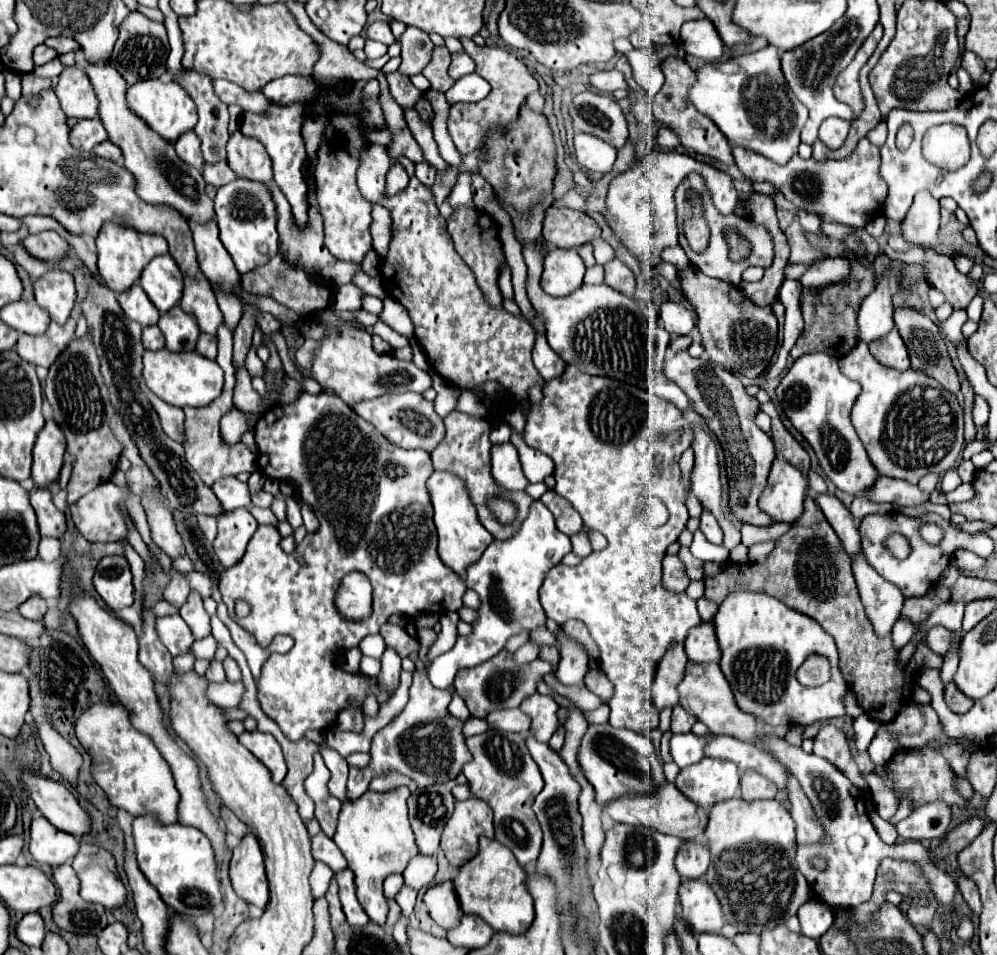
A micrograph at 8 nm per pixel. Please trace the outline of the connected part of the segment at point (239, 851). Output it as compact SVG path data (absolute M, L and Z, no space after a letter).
M250 832L234 848L230 860L230 878L236 894L258 908L268 904L268 880L262 862L262 848Z

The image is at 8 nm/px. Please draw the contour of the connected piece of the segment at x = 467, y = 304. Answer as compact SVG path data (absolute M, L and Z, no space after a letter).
M400 156L398 162L406 168L410 184L394 196L378 196L374 200L392 214L392 242L388 256L380 264L386 290L408 310L416 340L438 376L462 390L474 390L488 380L496 382L502 394L500 408L504 410L514 402L528 400L532 386L544 388L546 384L532 362L534 328L524 316L514 316L504 308L488 304L474 272L454 250L446 220L434 204L432 190L414 176L414 164L406 156Z

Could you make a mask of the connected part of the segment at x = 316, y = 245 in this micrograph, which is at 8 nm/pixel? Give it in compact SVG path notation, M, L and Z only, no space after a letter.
M268 182L266 184L272 198L274 198L274 204L276 204L276 212L278 212L278 220L276 220L276 228L278 228L279 234L279 246L284 248L284 252L288 254L288 260L290 262L298 262L304 264L304 268L310 272L310 274L320 274L322 278L330 280L334 286L340 286L340 284L348 284L352 282L352 278L360 272L360 264L348 264L348 262L342 262L342 260L336 260L332 258L332 254L328 252L328 248L324 246L324 220L320 216L320 206L316 204L316 186L315 184L310 184L310 192L308 192L308 204L310 204L310 220L308 220L308 228L296 228L294 226L294 218L292 218L291 206L282 196L280 188L276 188L274 182Z

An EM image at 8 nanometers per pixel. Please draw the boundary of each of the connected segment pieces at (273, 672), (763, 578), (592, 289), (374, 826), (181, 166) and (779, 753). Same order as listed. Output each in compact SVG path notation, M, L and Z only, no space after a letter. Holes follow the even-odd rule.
M304 392L290 408L272 408L270 414L274 424L256 426L256 442L260 450L258 468L272 480L298 484L300 498L302 502L312 506L316 518L320 520L320 528L306 534L304 542L298 544L296 554L287 554L280 547L282 537L277 528L259 525L256 534L248 542L242 560L228 568L228 572L224 572L224 576L220 578L220 592L224 604L228 606L230 618L238 622L248 634L252 634L262 648L270 646L276 634L288 634L294 638L294 648L288 654L270 654L270 658L262 666L256 686L262 712L280 726L288 740L296 742L304 736L306 730L326 730L326 726L332 726L338 710L348 704L348 696L356 696L362 702L366 692L374 692L378 702L388 700L384 692L376 688L374 678L342 672L334 664L344 650L358 646L364 636L376 634L378 628L392 614L406 614L414 618L420 612L442 616L460 610L466 584L456 572L448 570L448 566L442 564L436 552L432 504L426 490L426 480L430 478L432 466L430 454L426 454L424 450L408 452L392 446L388 440L384 440L384 436L376 432L372 424L362 420L354 410L350 418L348 404L328 392L322 392L318 396ZM298 556L306 560L306 565L295 560ZM346 572L362 572L370 578L372 614L364 620L346 620L334 606L340 580L346 576ZM238 598L250 602L252 606L252 612L246 618L238 618L234 614L234 602Z
M806 496L804 500L804 512L802 516L798 518L798 522L792 524L792 528L782 534L778 540L776 540L776 546L772 550L772 554L768 556L768 560L764 560L762 564L756 564L756 562L744 562L744 564L738 564L738 562L728 562L716 576L710 576L710 578L704 578L704 596L706 600L712 600L716 604L720 604L730 592L736 592L736 590L750 590L750 592L764 592L764 594L770 594L778 600L782 600L788 608L792 610L798 610L802 614L808 614L810 618L814 618L834 640L836 640L836 646L838 646L838 652L840 652L840 670L852 690L852 694L856 696L860 708L876 722L892 722L900 708L904 708L904 704L908 704L908 700L912 698L912 690L916 686L916 680L918 680L918 672L922 668L940 668L942 666L942 656L932 652L924 642L918 642L916 646L916 652L912 654L912 658L906 662L906 664L900 664L898 662L898 648L894 648L894 642L892 642L892 636L886 636L886 638L880 638L876 636L866 612L864 612L864 606L860 602L860 594L858 594L858 588L856 588L856 582L854 582L854 576L852 576L852 568L850 568L850 556L844 552L842 548L842 542L838 540L836 532L832 530L832 526L826 522L824 514L820 512L820 508L816 506L816 502Z
M538 246L524 248L524 260L528 266L528 280L526 290L532 306L546 318L546 338L552 350L566 362L576 364L586 374L608 376L632 386L640 386L652 390L656 396L670 400L680 410L692 410L692 402L688 396L670 380L658 378L658 366L654 364L654 340L646 334L646 316L640 308L640 302L616 292L602 284L582 284L570 296L554 298L548 296L540 288L540 274L542 274L542 260L550 248Z
M400 786L388 792L372 792L366 790L354 802L342 802L338 830L334 834L336 846L348 860L348 868L354 872L356 882L356 896L370 916L372 922L384 924L388 916L388 902L382 894L382 882L390 874L402 874L408 866L408 860L418 854L414 844L414 832L408 822L408 808L406 800L410 790Z
M88 62L84 66L84 72L88 74L96 96L100 100L100 120L110 136L110 140L120 146L124 152L124 166L136 176L138 180L138 196L146 200L148 204L168 204L176 208L184 218L194 218L196 222L208 222L214 218L214 202L204 192L204 178L202 174L192 168L190 164L184 164L176 152L174 144L152 132L144 120L138 120L138 116L128 108L126 102L126 80L112 68L110 62Z
M764 736L762 742L796 776L804 794L812 802L816 818L820 820L820 824L824 824L824 840L820 840L820 844L798 844L798 848L796 848L798 868L804 874L804 878L808 880L814 900L820 900L822 904L826 904L830 908L856 908L856 906L868 902L872 896L876 870L878 870L880 862L886 858L892 858L892 860L906 860L906 862L920 866L922 876L932 886L936 902L944 904L944 906L954 904L956 882L952 880L952 876L946 870L940 870L934 864L930 850L922 842L900 842L894 846L884 844L878 838L878 834L868 818L866 804L864 804L864 798L860 796L860 790L854 784L850 784L850 780L836 766L832 766L828 760L824 760L820 756L806 754L802 748L790 746L786 740L782 740L778 736ZM812 856L824 856L828 860L828 870L816 872L814 868L810 868L808 860Z

